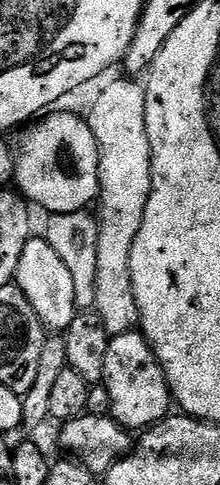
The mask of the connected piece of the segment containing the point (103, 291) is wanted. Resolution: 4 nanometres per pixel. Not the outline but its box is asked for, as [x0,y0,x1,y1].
[85,79,151,337]

